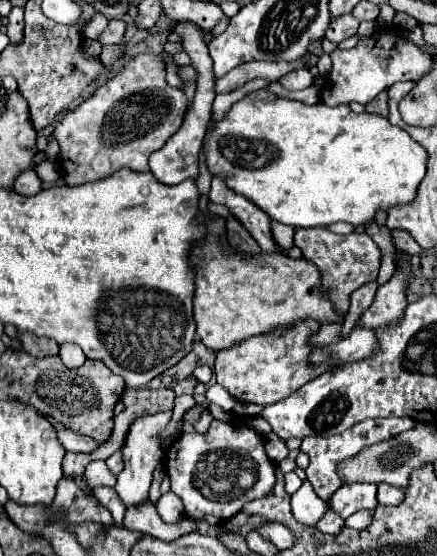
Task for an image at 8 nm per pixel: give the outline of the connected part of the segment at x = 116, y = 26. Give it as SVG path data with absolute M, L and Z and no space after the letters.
M109 21L107 29L97 37L97 41L101 45L115 45L123 39L123 33L125 33L125 23L123 21Z

